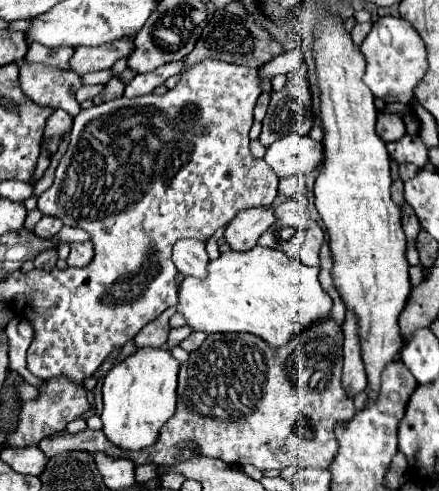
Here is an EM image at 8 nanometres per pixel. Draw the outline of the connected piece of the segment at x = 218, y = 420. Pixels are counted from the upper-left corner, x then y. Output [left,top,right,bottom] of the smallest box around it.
[37,317,355,471]

